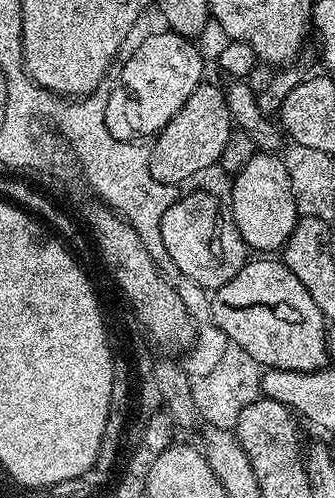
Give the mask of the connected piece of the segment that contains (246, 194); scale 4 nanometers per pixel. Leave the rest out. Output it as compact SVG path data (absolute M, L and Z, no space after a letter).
M258 151L251 162L244 164L232 177L233 193L227 196L227 207L233 214L233 221L243 238L246 249L257 254L273 254L284 249L291 230L296 226L299 215L292 198L291 178L280 155Z

